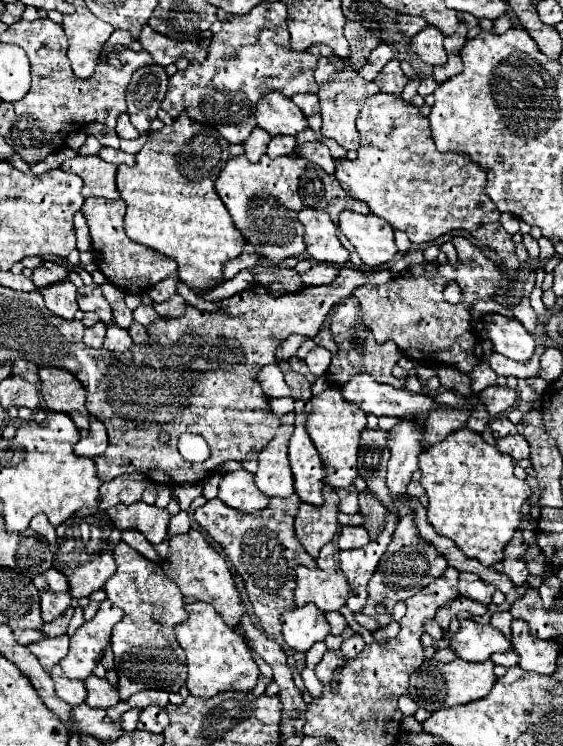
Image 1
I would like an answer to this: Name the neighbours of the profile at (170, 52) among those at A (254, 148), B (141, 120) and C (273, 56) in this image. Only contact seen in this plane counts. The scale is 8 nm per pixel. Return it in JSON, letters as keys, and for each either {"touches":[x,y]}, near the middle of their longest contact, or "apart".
{"A":"apart","B":{"touches":[159,64]},"C":{"touches":[199,60]}}

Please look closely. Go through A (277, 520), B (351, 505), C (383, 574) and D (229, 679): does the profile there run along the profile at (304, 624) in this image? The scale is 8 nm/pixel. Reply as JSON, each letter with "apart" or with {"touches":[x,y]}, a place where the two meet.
{"A":{"touches":[281,620]},"B":"apart","C":"apart","D":"apart"}

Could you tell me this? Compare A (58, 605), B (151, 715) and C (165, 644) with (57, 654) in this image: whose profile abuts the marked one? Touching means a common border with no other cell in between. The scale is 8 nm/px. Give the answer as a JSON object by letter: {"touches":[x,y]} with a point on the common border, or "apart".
{"A":"apart","B":"apart","C":"apart"}

